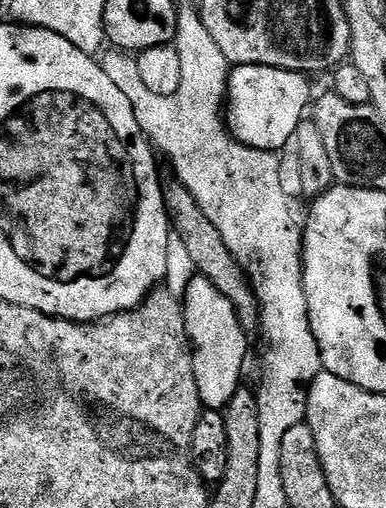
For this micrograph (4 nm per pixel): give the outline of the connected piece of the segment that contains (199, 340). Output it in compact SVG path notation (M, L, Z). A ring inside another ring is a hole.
M194 275L186 287L182 304L188 341L192 344L194 379L198 383L200 404L204 409L223 410L242 388L240 376L244 373L244 360L248 357L249 334L238 323L238 315L230 299L226 299L210 279Z

